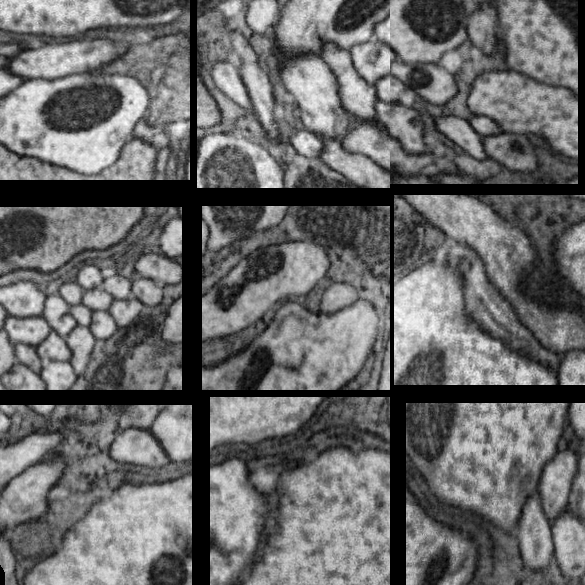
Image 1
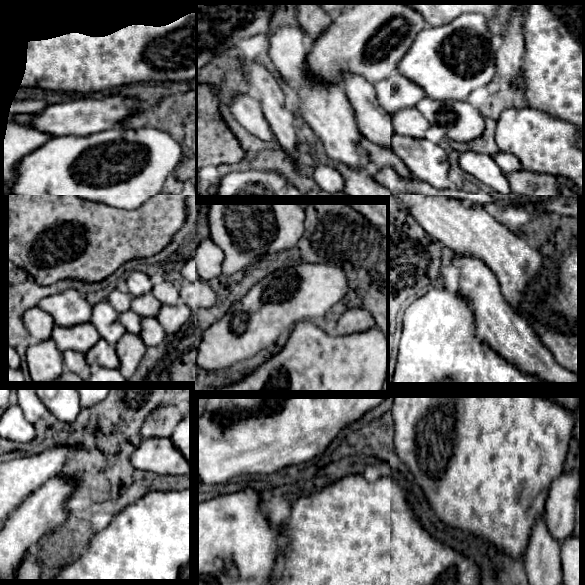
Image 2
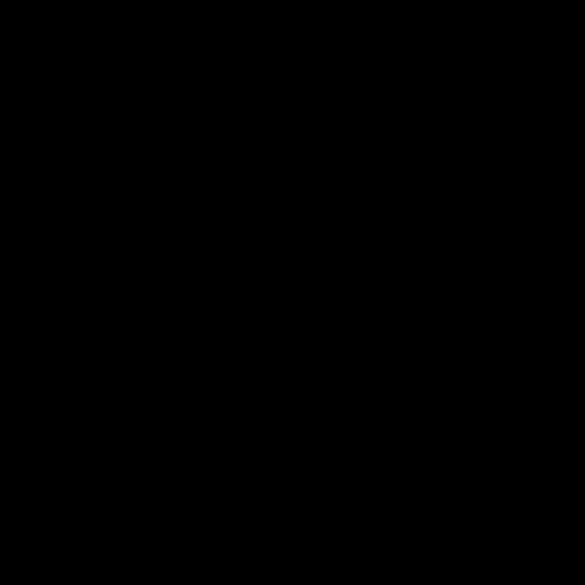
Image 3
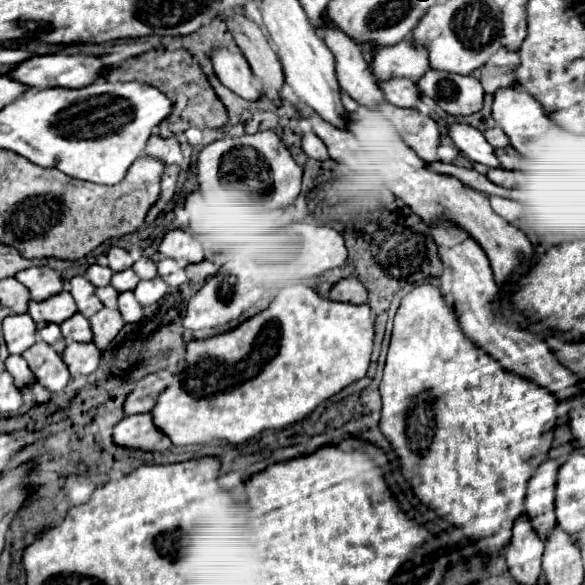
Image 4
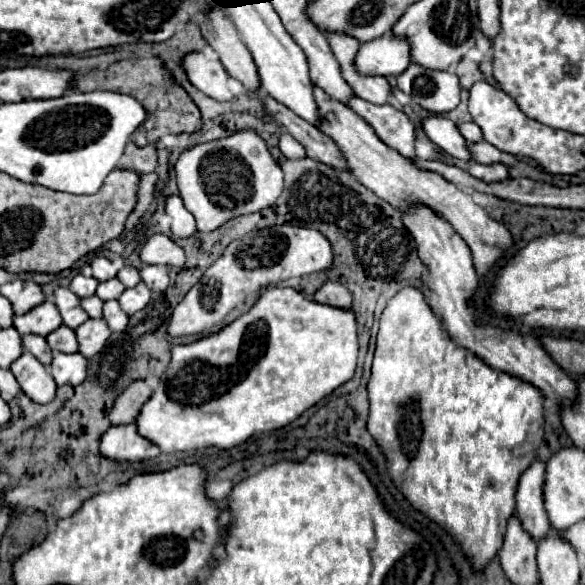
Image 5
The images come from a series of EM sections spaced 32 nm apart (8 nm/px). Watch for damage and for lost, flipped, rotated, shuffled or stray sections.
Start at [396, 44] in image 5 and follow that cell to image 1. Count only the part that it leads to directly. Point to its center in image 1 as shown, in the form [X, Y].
[374, 59]

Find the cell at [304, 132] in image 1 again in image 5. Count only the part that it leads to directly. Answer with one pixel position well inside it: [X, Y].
[292, 149]

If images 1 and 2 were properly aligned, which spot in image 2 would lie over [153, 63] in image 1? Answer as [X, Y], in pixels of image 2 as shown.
[185, 117]

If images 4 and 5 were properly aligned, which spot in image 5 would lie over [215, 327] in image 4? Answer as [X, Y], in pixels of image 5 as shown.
[202, 332]

